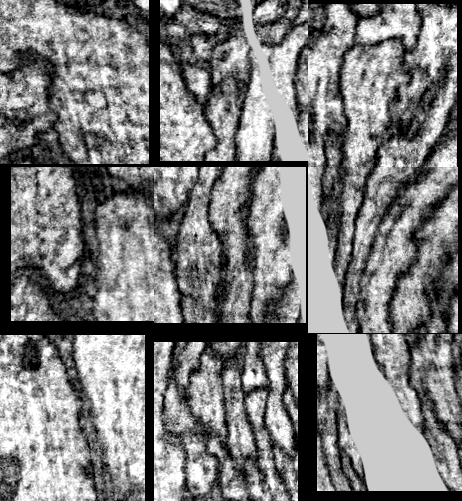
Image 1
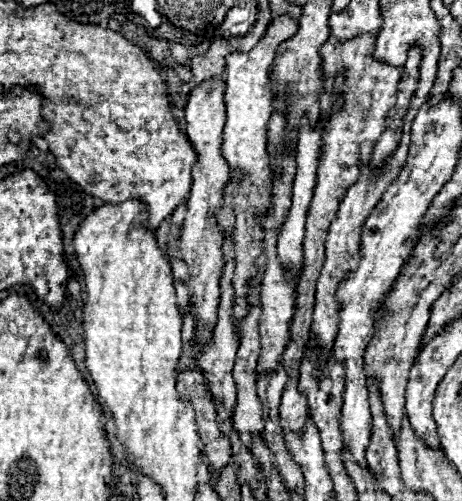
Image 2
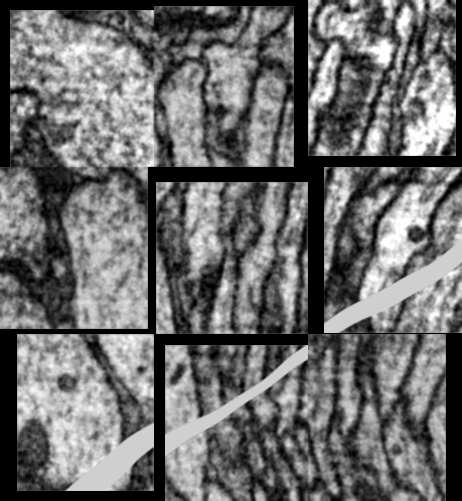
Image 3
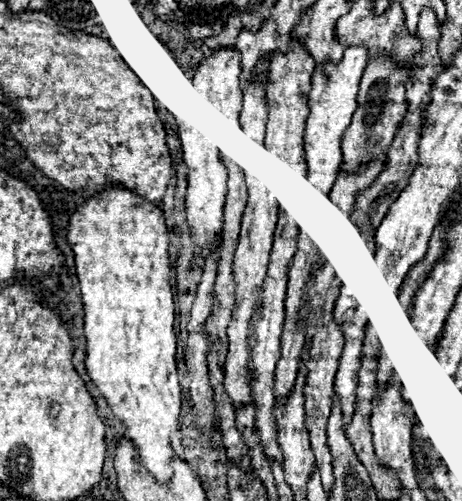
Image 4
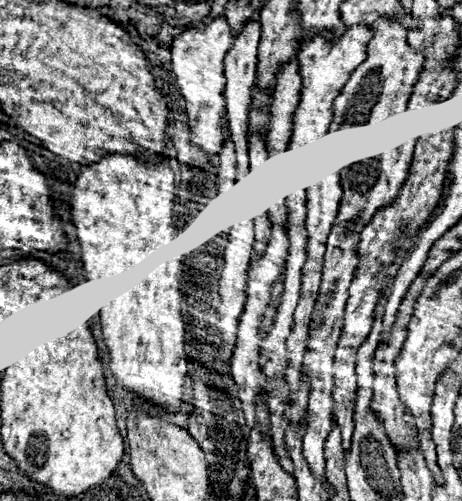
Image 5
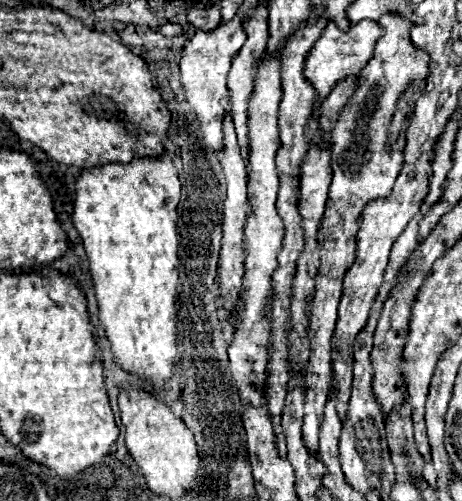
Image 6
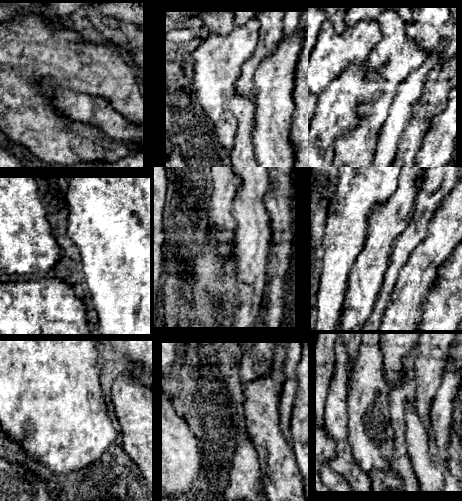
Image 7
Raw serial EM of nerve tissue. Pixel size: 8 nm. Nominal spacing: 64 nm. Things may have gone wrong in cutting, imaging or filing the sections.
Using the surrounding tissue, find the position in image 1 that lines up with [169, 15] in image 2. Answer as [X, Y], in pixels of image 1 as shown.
[190, 1]

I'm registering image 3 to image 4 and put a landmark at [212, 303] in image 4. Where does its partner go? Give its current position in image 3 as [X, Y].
[219, 300]

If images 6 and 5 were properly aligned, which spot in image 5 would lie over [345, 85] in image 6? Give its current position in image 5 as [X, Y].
[341, 78]

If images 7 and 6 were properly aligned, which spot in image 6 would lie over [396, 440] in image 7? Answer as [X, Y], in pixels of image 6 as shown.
[389, 450]

